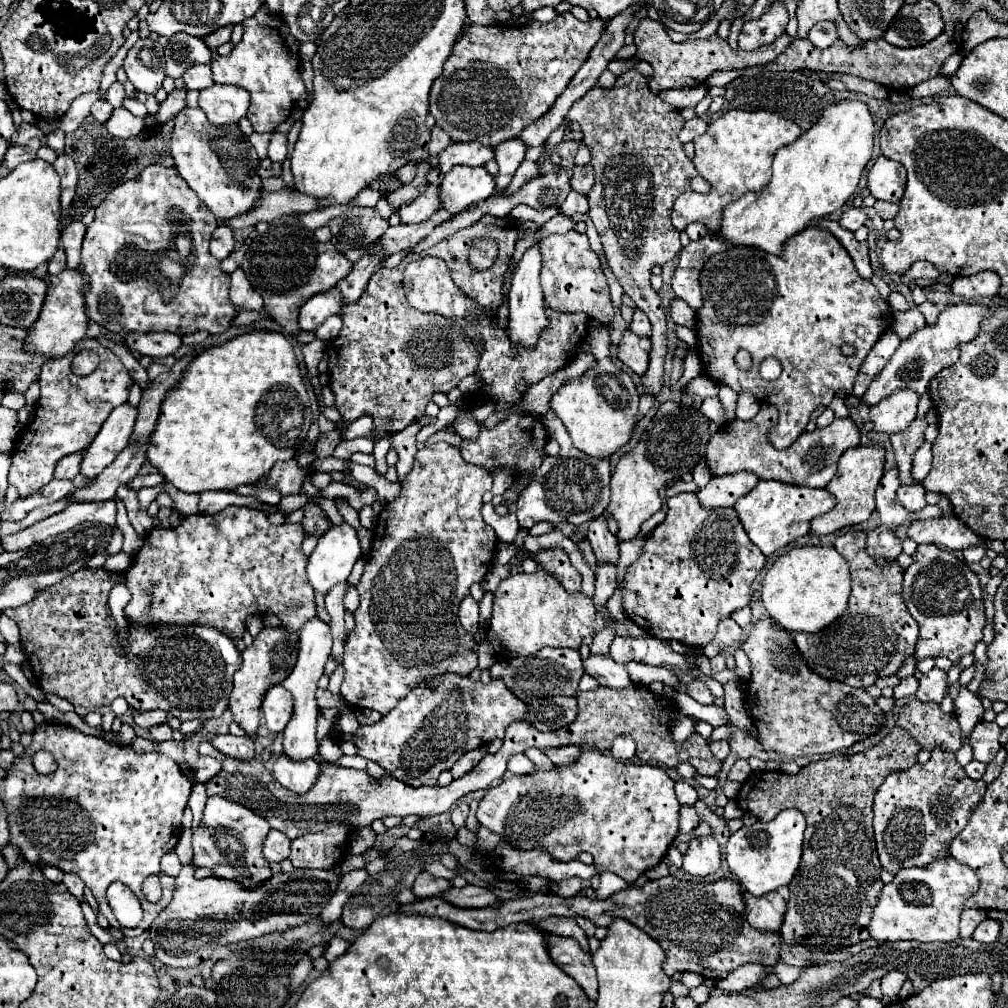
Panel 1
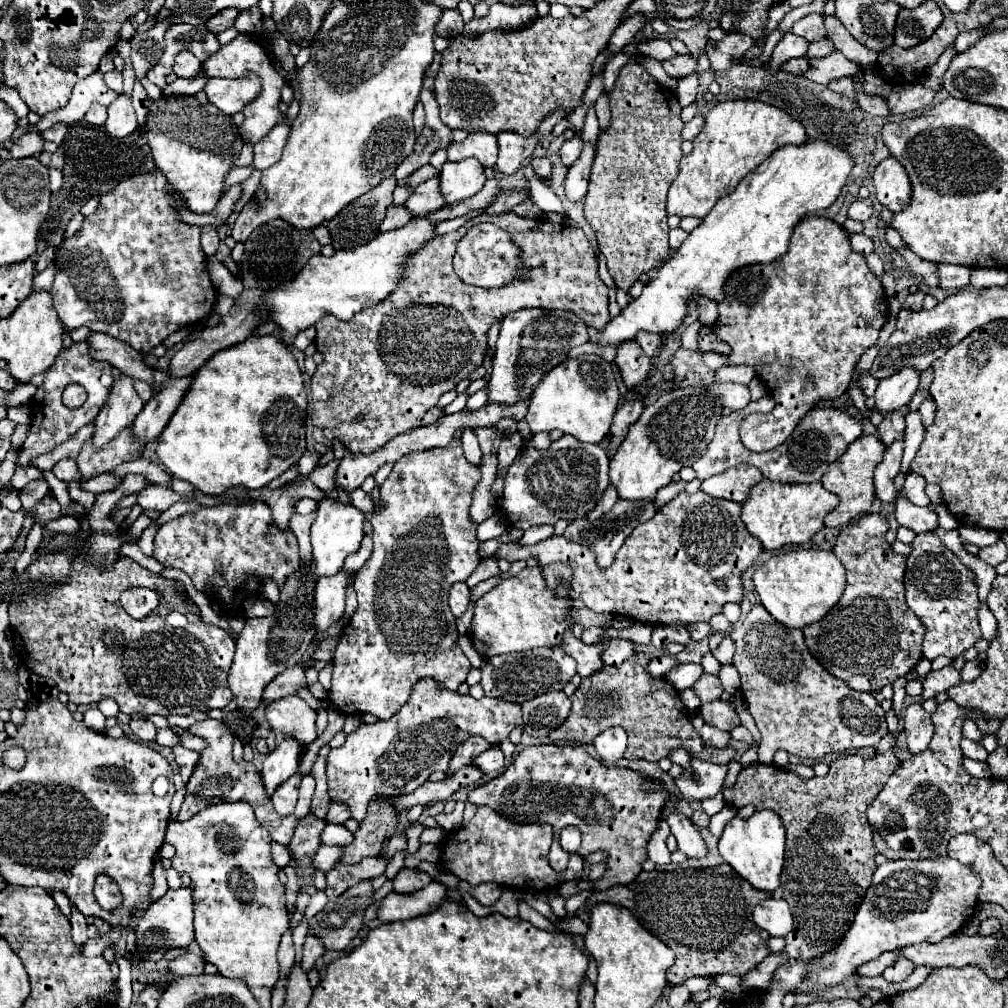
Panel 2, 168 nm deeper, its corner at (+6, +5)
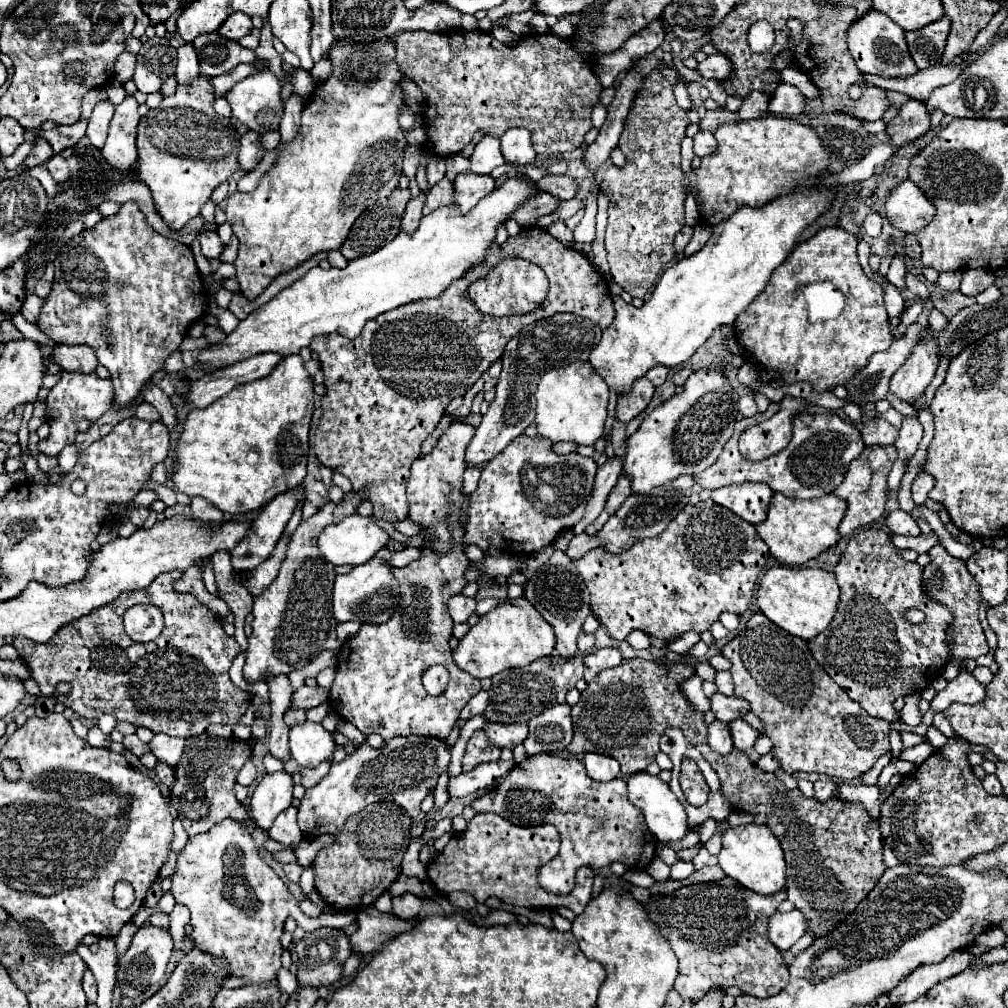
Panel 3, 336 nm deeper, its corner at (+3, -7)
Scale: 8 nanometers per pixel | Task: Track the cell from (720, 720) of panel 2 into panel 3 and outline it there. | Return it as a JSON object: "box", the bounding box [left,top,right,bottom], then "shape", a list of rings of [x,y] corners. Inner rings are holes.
{"box":[730,719,760,751],"shape":[[[738,719],[738,721],[732,721],[730,723],[730,731],[732,731],[732,739],[734,739],[734,747],[740,749],[740,751],[748,751],[754,747],[756,739],[760,737],[760,733],[750,727],[744,719]]]}

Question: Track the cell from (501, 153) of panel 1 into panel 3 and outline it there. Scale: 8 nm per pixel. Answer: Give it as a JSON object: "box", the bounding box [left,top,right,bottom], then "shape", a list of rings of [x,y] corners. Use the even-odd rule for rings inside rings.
{"box":[502,127,536,165],"shape":[[[512,127],[506,131],[502,137],[502,155],[506,163],[516,163],[516,165],[528,165],[536,161],[536,151],[532,149],[530,133],[524,127]]]}

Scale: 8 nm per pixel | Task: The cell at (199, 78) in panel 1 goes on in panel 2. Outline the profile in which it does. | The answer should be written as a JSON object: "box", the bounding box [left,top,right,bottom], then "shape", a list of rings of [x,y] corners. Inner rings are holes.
{"box":[173,53,201,79],"shape":[[[179,53],[175,57],[175,65],[173,65],[173,73],[177,77],[183,77],[183,79],[189,79],[189,77],[195,77],[195,73],[201,71],[201,61],[195,59],[193,53]]]}

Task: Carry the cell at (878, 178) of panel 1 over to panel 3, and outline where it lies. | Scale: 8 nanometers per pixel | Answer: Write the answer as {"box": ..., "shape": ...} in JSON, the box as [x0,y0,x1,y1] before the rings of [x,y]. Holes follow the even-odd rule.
{"box":[886,179,934,233],"shape":[[[908,179],[890,191],[886,201],[888,221],[904,233],[916,233],[934,219],[934,203]]]}

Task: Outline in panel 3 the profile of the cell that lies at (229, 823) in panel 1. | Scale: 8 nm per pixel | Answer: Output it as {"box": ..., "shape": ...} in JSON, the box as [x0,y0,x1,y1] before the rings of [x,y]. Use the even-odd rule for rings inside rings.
{"box":[172,821,357,983],"shape":[[[222,821],[214,825],[210,831],[200,833],[188,841],[184,851],[178,855],[178,869],[172,877],[172,895],[176,903],[182,903],[192,913],[194,931],[190,941],[194,947],[210,953],[212,957],[226,957],[234,977],[244,979],[246,983],[270,983],[276,979],[278,969],[282,967],[280,955],[280,935],[284,931],[286,917],[292,917],[298,926],[306,932],[312,932],[321,927],[345,928],[357,917],[354,911],[336,911],[333,907],[327,908],[319,917],[310,918],[300,911],[299,903],[294,895],[288,891],[284,881],[262,861],[254,839],[250,837],[248,829],[234,821]]]}

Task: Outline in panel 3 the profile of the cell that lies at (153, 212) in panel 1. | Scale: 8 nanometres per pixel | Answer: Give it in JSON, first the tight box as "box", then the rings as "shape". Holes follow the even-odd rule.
{"box":[36,201,206,407],"shape":[[[128,201],[116,215],[106,217],[92,229],[68,239],[58,251],[54,265],[56,277],[52,291],[44,301],[36,325],[58,345],[88,345],[94,349],[98,363],[104,365],[112,375],[116,389],[114,405],[128,407],[142,385],[146,385],[156,371],[164,369],[166,357],[180,347],[190,323],[206,315],[206,285],[196,267],[192,249],[180,241],[156,233],[148,225],[138,205]]]}

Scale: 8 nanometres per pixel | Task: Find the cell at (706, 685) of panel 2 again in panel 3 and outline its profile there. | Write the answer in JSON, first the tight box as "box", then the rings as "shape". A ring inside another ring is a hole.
{"box":[710,693,750,723],"shape":[[[722,693],[712,695],[710,703],[712,703],[712,711],[714,711],[716,719],[726,721],[726,723],[730,723],[734,719],[740,719],[750,711],[748,701],[738,699],[738,697],[728,697],[728,695],[722,695]]]}

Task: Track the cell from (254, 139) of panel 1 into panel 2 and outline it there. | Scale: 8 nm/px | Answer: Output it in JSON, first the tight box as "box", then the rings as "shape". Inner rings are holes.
{"box":[233,143,253,165],"shape":[[[243,143],[243,149],[241,153],[235,157],[233,165],[251,165],[253,163],[253,145],[251,143]]]}

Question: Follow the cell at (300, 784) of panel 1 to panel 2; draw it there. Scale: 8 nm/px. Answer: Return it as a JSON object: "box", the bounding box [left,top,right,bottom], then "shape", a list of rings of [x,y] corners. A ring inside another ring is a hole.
{"box":[271,773,303,815],"shape":[[[295,773],[291,775],[287,781],[283,781],[283,785],[279,785],[279,789],[275,789],[271,801],[275,805],[275,811],[279,815],[289,815],[293,813],[295,805],[297,805],[297,797],[299,797],[299,783],[301,783],[303,775],[301,773]]]}

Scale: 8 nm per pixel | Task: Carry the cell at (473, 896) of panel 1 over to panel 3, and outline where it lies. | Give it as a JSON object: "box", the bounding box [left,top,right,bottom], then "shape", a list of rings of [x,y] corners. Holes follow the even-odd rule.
{"box":[350,905,416,955],"shape":[[[374,905],[362,909],[356,917],[358,931],[350,935],[350,949],[358,955],[368,955],[380,949],[388,939],[404,933],[416,925],[416,921],[402,921],[394,915],[380,913]]]}

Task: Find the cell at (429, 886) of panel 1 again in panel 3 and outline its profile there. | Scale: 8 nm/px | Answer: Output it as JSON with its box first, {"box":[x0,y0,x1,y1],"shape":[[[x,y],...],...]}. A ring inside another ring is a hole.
{"box":[392,895,422,921],"shape":[[[402,895],[402,897],[394,897],[392,905],[394,905],[394,915],[408,921],[418,915],[422,901],[416,895]]]}

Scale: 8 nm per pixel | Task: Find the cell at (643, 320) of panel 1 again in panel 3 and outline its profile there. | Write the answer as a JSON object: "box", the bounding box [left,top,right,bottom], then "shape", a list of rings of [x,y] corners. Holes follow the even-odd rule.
{"box":[646,365,668,387],"shape":[[[658,365],[658,367],[654,367],[652,371],[648,371],[646,377],[648,377],[648,381],[650,381],[654,387],[660,387],[660,385],[666,381],[666,377],[668,377],[668,369],[662,367],[662,365]]]}

